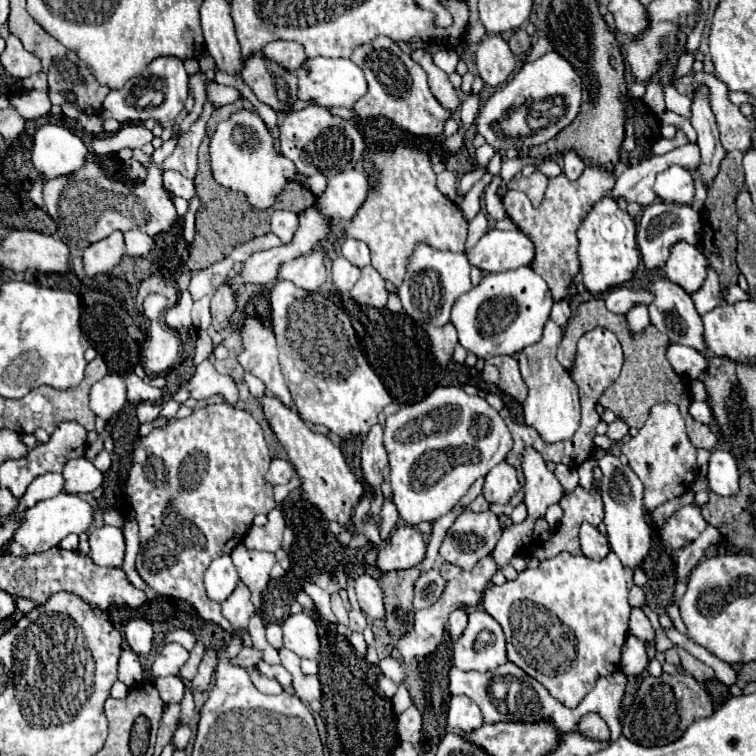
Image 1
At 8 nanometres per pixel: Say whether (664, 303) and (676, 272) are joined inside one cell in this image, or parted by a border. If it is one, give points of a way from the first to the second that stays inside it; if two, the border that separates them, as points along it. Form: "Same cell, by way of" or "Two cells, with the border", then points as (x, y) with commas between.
Two cells, with the border (661, 276), (672, 283), (676, 283), (686, 293), (691, 294)

